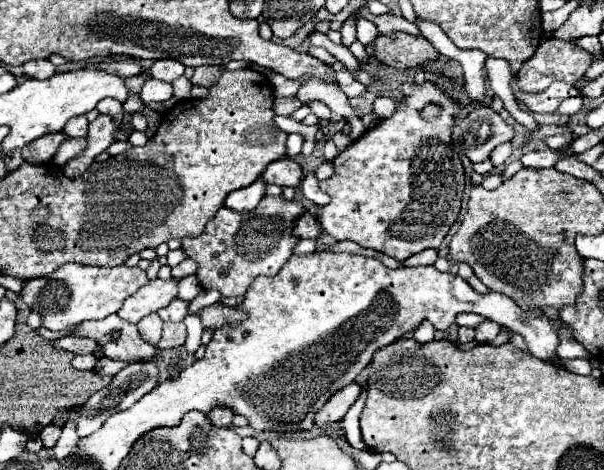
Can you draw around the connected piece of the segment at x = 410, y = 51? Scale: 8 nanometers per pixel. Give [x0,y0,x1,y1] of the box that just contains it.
[374,32,438,68]

